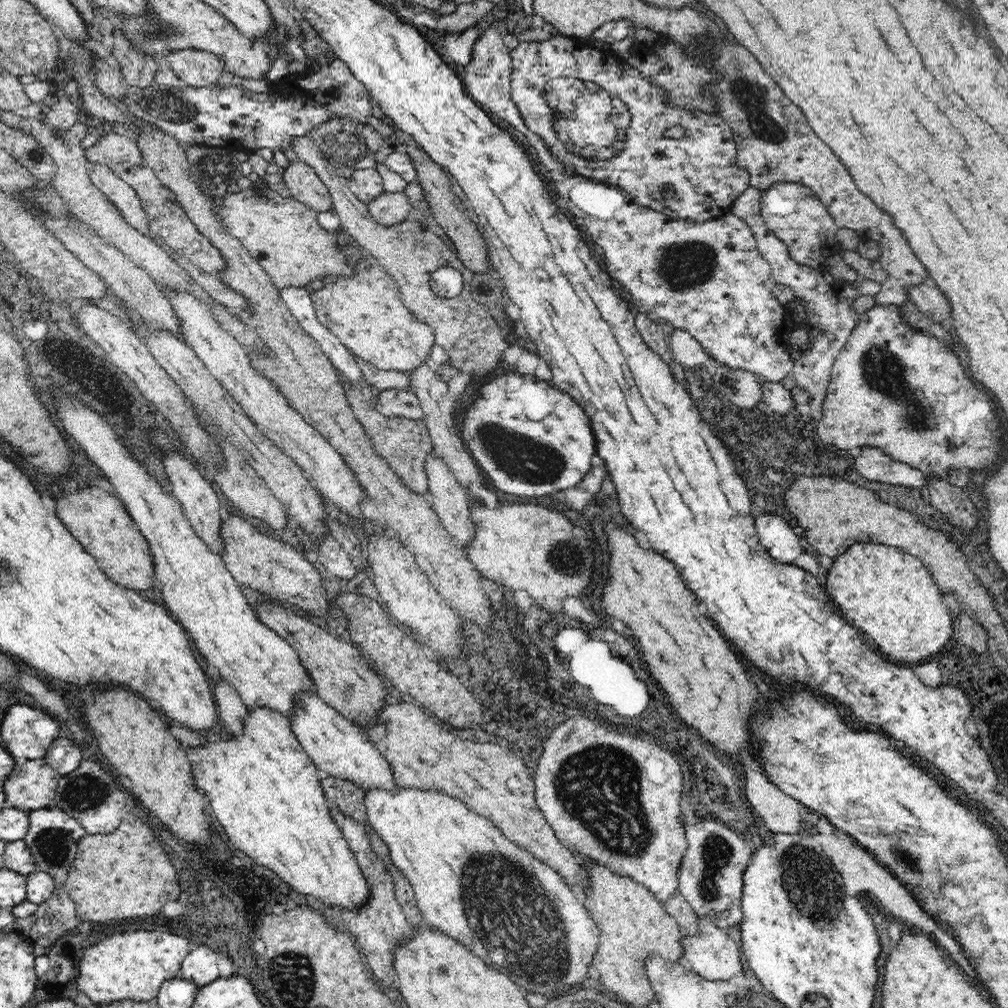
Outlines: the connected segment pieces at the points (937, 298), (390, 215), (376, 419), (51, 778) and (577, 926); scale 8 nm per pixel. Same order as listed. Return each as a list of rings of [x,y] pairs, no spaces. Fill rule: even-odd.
[[[932,283],[918,284],[908,288],[907,298],[919,308],[919,312],[927,315],[937,323],[950,325],[950,302],[946,295]]]
[[[384,191],[367,204],[369,215],[384,226],[394,226],[404,222],[409,216],[411,204],[405,192]]]
[[[344,377],[340,378],[340,381],[345,390],[348,404],[358,422],[365,428],[365,433],[369,442],[373,444],[375,453],[388,463],[388,466],[400,477],[400,481],[408,489],[416,495],[424,495],[428,498],[429,478],[424,464],[427,464],[428,456],[435,454],[435,452],[425,421],[400,415],[384,415],[378,407],[380,389],[366,381],[365,378],[355,387],[352,387],[350,381]]]
[[[28,760],[24,764],[16,764],[4,782],[6,802],[27,812],[54,806],[56,786],[61,777],[44,760]]]
[[[400,787],[395,792],[389,792],[370,788],[370,790],[364,791],[364,804],[366,815],[368,815],[366,820],[370,828],[380,835],[379,844],[386,843],[386,847],[390,851],[390,857],[392,857],[392,863],[408,877],[410,886],[416,895],[417,907],[422,913],[424,924],[427,924],[433,930],[444,932],[445,936],[449,936],[455,942],[465,946],[492,969],[508,975],[522,990],[527,992],[554,996],[554,994],[562,994],[562,990],[568,990],[570,986],[580,984],[589,977],[588,968],[590,968],[590,964],[597,955],[601,938],[600,929],[585,907],[581,896],[570,885],[566,884],[563,877],[557,874],[553,868],[534,858],[528,851],[509,842],[501,834],[501,831],[493,826],[491,820],[472,812],[461,800],[443,794],[441,791]]]

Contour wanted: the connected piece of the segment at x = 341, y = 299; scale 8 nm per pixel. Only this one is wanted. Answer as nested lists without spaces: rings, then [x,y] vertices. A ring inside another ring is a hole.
[[[342,227],[333,232],[338,233],[339,244],[343,244],[344,255],[355,264],[354,276],[350,276],[350,278],[347,276],[324,276],[322,278],[323,288],[315,290],[311,294],[312,305],[316,309],[318,321],[330,329],[342,341],[342,344],[349,348],[350,353],[360,356],[362,360],[366,360],[380,370],[395,370],[410,376],[424,362],[430,362],[430,352],[436,342],[434,331],[428,324],[418,320],[417,316],[406,307],[400,298],[394,277],[384,270],[376,258],[356,243]]]

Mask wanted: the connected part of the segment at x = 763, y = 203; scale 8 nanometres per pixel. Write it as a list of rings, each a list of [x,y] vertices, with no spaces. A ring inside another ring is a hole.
[[[776,182],[772,186],[768,186],[766,190],[761,191],[760,208],[760,214],[766,226],[784,242],[785,246],[788,247],[789,256],[798,264],[819,268],[822,264],[825,264],[828,256],[836,253],[833,249],[833,244],[839,228],[836,226],[834,219],[828,214],[828,209],[811,188],[798,183]]]

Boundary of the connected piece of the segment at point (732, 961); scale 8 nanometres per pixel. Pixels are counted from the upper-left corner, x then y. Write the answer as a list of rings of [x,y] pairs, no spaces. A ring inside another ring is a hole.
[[[698,916],[698,927],[700,927],[698,934],[692,934],[692,936],[687,936],[685,932],[682,934],[683,958],[688,969],[712,982],[716,980],[728,982],[734,976],[742,976],[744,968],[742,968],[742,958],[740,958],[740,946],[728,937],[728,933],[720,932],[719,928],[700,916]]]

